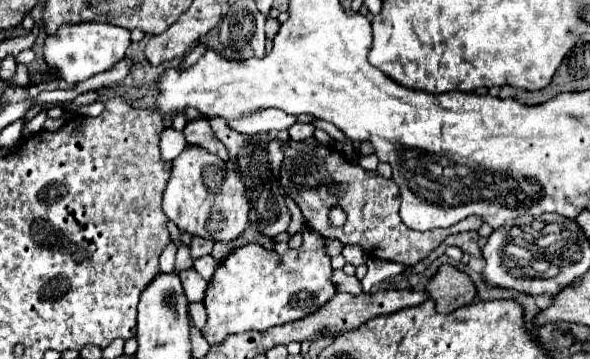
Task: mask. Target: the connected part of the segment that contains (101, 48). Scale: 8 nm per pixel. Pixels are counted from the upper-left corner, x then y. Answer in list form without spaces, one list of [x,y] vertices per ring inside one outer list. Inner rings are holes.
[[[76,23],[76,25],[62,25],[52,37],[46,37],[44,43],[44,59],[46,65],[60,71],[60,77],[66,83],[80,83],[88,77],[108,71],[118,59],[126,55],[126,49],[130,47],[130,31],[108,25],[108,23]]]

